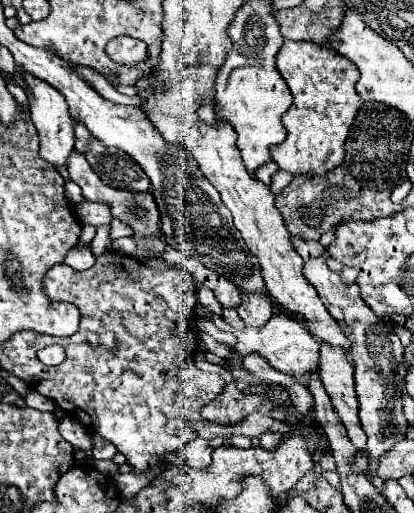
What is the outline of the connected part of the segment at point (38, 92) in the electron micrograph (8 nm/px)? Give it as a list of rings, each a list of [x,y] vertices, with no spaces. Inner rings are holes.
[[[20,69],[20,73],[26,83],[30,117],[32,117],[32,123],[36,125],[38,135],[40,135],[40,155],[52,167],[64,165],[64,161],[68,159],[68,153],[74,149],[74,121],[72,121],[72,117],[68,117],[68,105],[66,105],[64,97],[60,95],[60,91],[56,91],[46,81],[38,81],[38,77],[30,75],[24,69]]]

